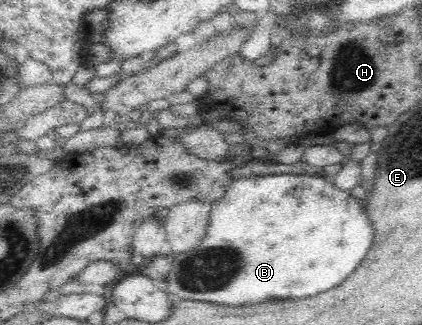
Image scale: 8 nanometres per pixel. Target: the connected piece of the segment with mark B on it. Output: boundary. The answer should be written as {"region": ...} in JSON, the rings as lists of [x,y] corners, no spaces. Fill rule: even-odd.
{"region":[[[269,174],[254,175],[231,181],[227,192],[217,202],[211,204],[210,219],[205,236],[193,250],[184,253],[174,253],[171,256],[171,269],[165,275],[166,287],[164,289],[174,298],[183,300],[197,300],[199,302],[212,302],[213,304],[225,304],[225,306],[245,306],[245,304],[261,304],[269,300],[285,300],[285,298],[307,298],[321,294],[333,286],[337,286],[341,280],[345,280],[363,260],[367,250],[371,248],[374,228],[364,210],[364,199],[358,200],[349,191],[339,190],[331,180],[317,175],[297,174]]]}

